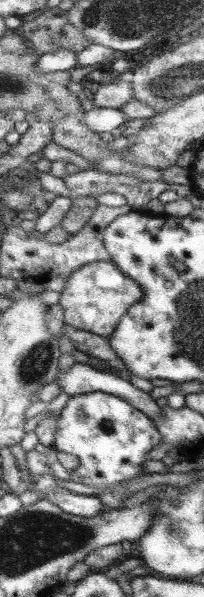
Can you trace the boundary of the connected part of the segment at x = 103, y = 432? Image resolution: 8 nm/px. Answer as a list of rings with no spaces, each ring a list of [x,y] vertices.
[[[88,392],[70,396],[58,412],[57,431],[54,432],[52,447],[59,452],[77,456],[79,465],[69,472],[73,482],[101,488],[99,500],[105,508],[118,509],[119,504],[129,497],[125,491],[111,491],[115,484],[123,484],[146,474],[141,464],[153,446],[162,444],[153,421],[127,404],[124,400],[104,392]]]

